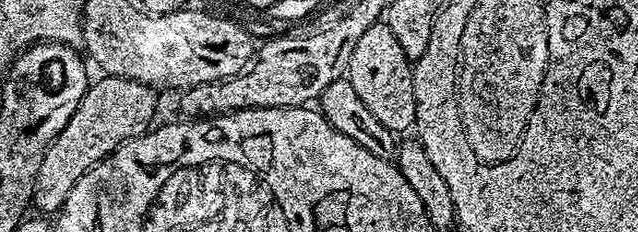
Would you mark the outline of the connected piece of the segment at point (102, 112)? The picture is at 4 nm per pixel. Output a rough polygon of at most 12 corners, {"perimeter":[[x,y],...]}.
{"perimeter":[[106,74],[40,162],[57,213],[85,172],[151,127],[151,85]]}

